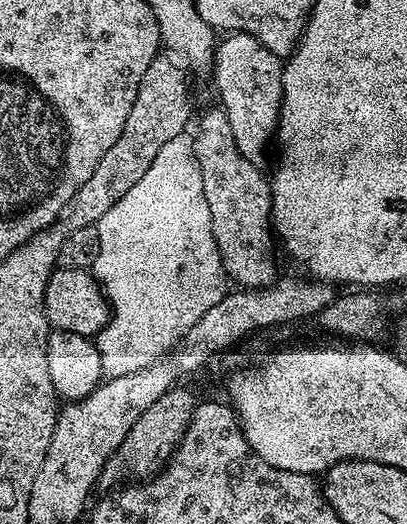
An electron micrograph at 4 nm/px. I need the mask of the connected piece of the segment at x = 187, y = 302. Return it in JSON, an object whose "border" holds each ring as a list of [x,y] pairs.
{"border":[[[183,133],[175,136],[175,140],[167,140],[131,192],[119,204],[111,204],[95,225],[99,232],[99,256],[92,264],[91,273],[100,283],[111,311],[109,322],[96,334],[95,345],[101,357],[101,373],[108,379],[139,372],[159,360],[231,290],[215,244],[211,211],[193,154],[192,137]]]}

